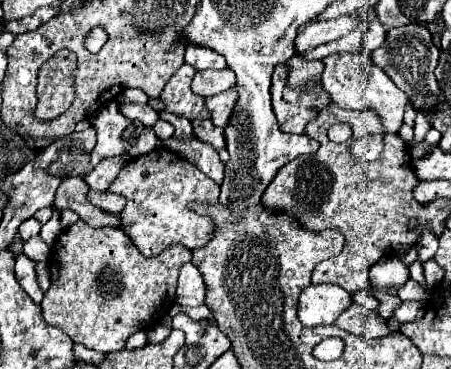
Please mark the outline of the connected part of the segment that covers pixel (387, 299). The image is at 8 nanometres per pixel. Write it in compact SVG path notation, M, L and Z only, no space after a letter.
M373 289L373 295L381 301L381 307L377 309L377 313L387 321L391 331L399 331L399 323L393 319L393 311L399 307L401 299L397 295L387 293L387 291L375 291L375 289Z

